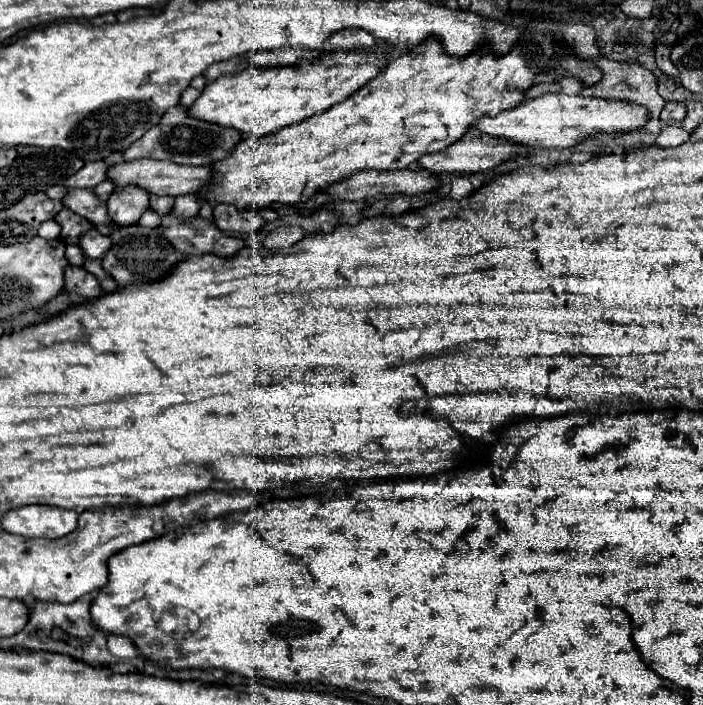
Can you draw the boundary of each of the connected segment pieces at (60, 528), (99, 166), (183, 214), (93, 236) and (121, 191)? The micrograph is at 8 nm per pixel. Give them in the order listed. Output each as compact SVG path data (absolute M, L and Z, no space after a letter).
M23 506L7 512L1 524L7 532L25 538L61 538L73 532L77 512L55 506Z
M105 160L87 162L77 174L73 174L65 182L65 186L69 186L69 188L95 188L97 184L101 184L107 178L107 168L109 168L109 164Z
M195 194L191 196L177 196L175 198L175 206L173 206L173 214L177 214L179 218L191 218L197 216L199 212L199 198Z
M95 230L85 232L85 236L81 236L81 240L79 240L79 248L83 250L83 254L87 258L101 258L105 254L105 250L111 248L111 244L113 242L109 236L103 236Z
M133 184L129 188L115 188L107 200L107 208L113 222L121 226L137 224L141 214L149 208L149 196L143 188L135 188Z

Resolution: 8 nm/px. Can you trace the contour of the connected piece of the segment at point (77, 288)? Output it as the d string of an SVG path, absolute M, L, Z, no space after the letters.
M67 266L65 268L65 290L75 292L81 298L101 296L101 286L99 286L97 278L81 266Z

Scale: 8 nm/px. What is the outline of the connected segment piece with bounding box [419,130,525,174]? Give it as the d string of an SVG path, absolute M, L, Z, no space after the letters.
M471 130L471 132L465 132L465 136L459 138L455 144L451 144L451 148L445 148L443 152L435 152L435 154L423 156L419 160L419 166L429 170L431 174L465 174L465 172L491 170L499 162L503 162L503 160L507 160L511 156L525 156L525 146L511 144L509 140L491 138L491 136L483 134L483 132Z

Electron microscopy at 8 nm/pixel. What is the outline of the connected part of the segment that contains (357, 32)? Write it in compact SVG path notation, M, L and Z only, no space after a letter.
M345 28L343 32L335 32L335 36L329 36L325 42L325 50L335 50L335 48L373 48L375 46L375 36L371 32L361 32L361 28Z

